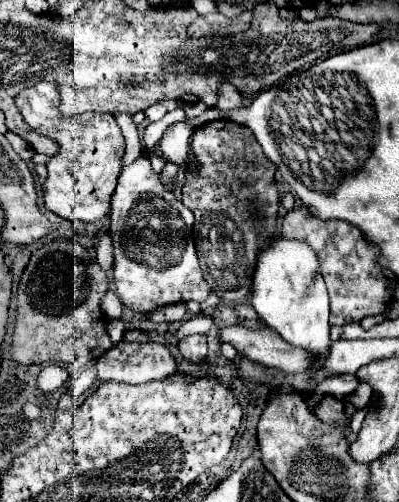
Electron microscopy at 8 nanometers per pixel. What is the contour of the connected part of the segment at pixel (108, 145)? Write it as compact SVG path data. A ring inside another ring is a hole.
M45 80L37 82L31 88L25 88L17 96L17 108L21 110L25 122L35 132L59 144L59 152L47 164L49 176L45 182L45 206L47 210L67 220L97 222L109 214L111 194L117 186L117 178L123 168L123 134L111 114L87 112L69 118L61 114L59 104L61 98L57 86Z

